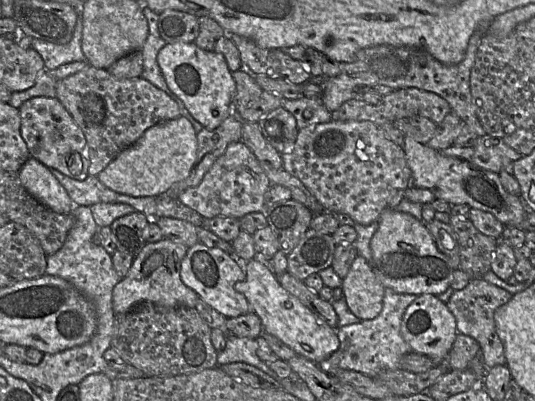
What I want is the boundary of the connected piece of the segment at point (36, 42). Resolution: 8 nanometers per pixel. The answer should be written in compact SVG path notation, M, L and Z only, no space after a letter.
M81 17L75 27L72 40L65 44L55 44L41 39L33 38L31 48L42 57L45 68L50 73L63 64L86 61L82 51L82 21Z

